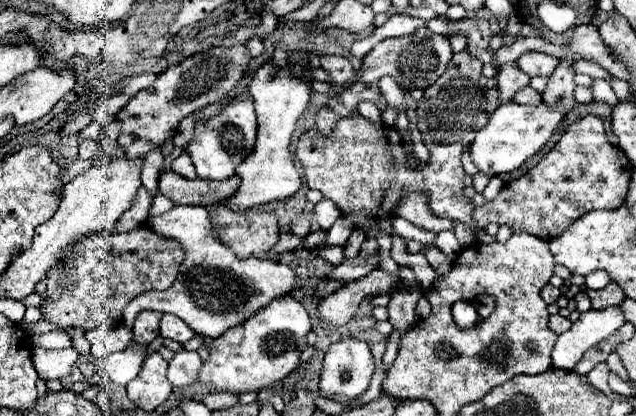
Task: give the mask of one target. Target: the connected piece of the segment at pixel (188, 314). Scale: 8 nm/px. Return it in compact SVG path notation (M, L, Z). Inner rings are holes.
M175 205L163 215L149 217L147 225L151 231L181 243L185 249L185 261L181 263L175 283L167 291L143 293L125 307L125 327L131 327L141 311L159 311L181 317L197 335L219 337L227 329L241 325L251 313L267 305L271 299L287 295L295 285L295 273L283 263L255 257L239 259L231 247L219 241L205 207Z

